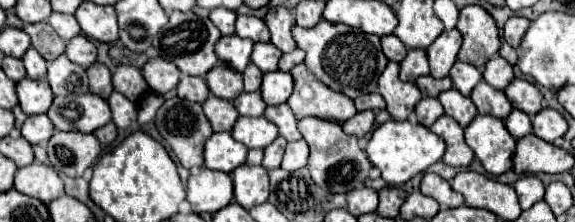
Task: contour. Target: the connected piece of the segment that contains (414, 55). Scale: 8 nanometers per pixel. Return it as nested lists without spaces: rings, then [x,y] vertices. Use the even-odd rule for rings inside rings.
[[[409,50],[401,62],[401,80],[415,82],[419,76],[429,74],[429,60],[425,50]]]

